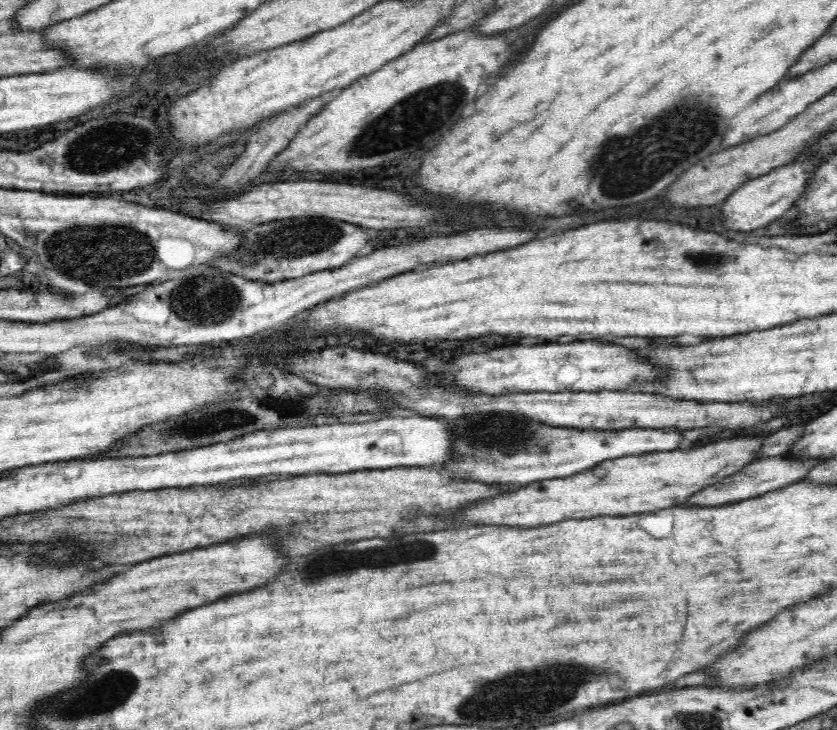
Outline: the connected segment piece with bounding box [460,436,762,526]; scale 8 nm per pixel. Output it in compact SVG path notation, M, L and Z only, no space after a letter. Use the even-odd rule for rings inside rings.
M740 436L710 442L690 450L652 452L648 456L624 456L606 460L588 472L568 476L564 480L540 480L528 488L472 504L460 522L466 524L508 524L508 526L540 526L554 524L562 518L592 518L592 516L628 516L640 512L656 512L662 508L684 504L696 492L722 482L740 472L744 466L760 460L762 438Z

